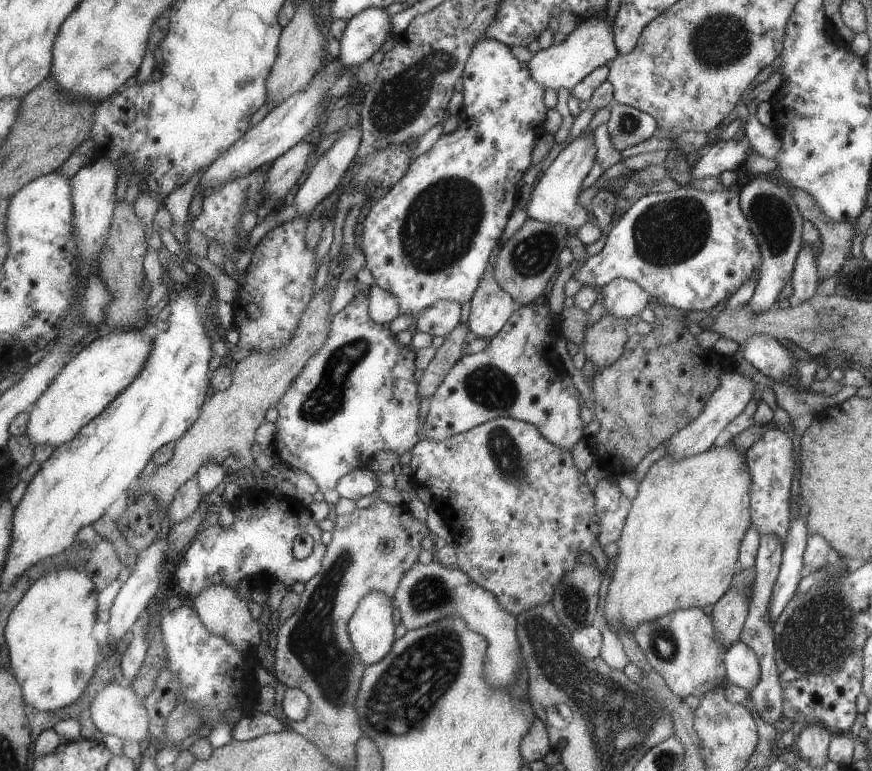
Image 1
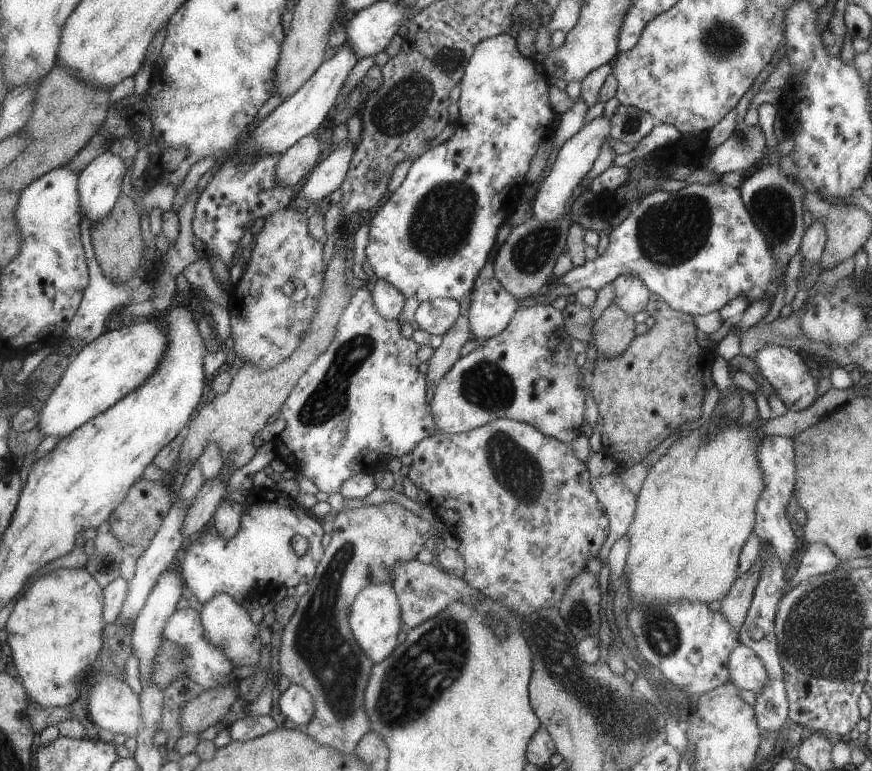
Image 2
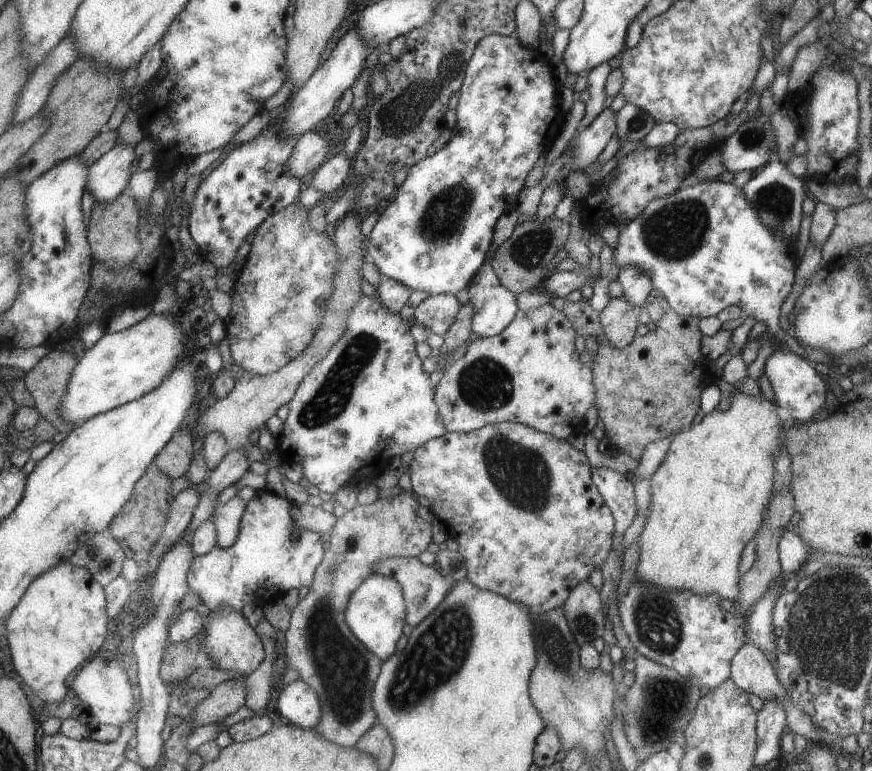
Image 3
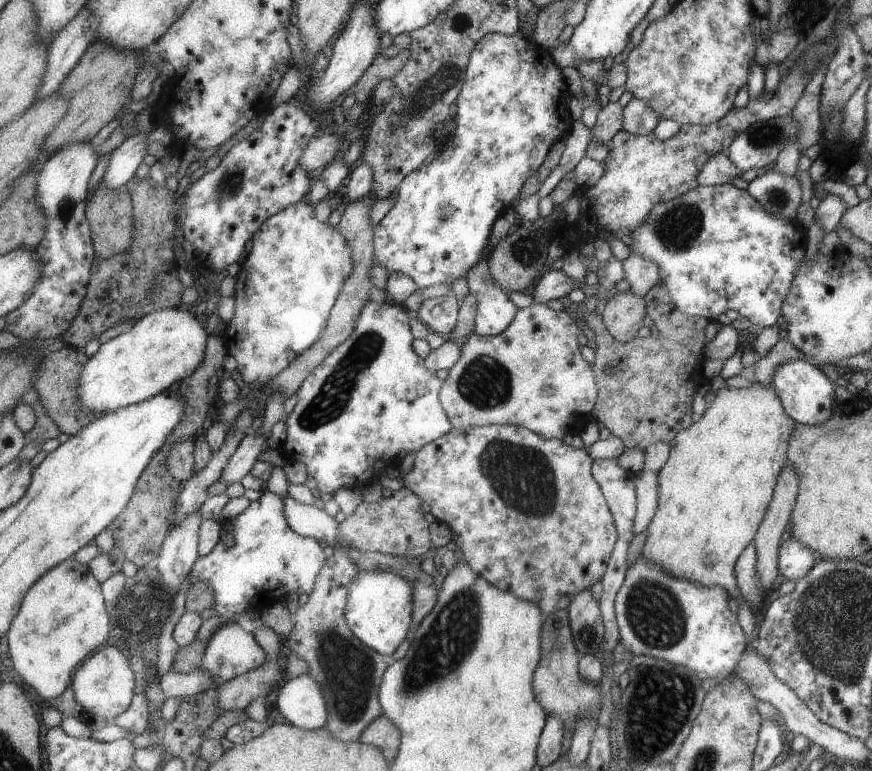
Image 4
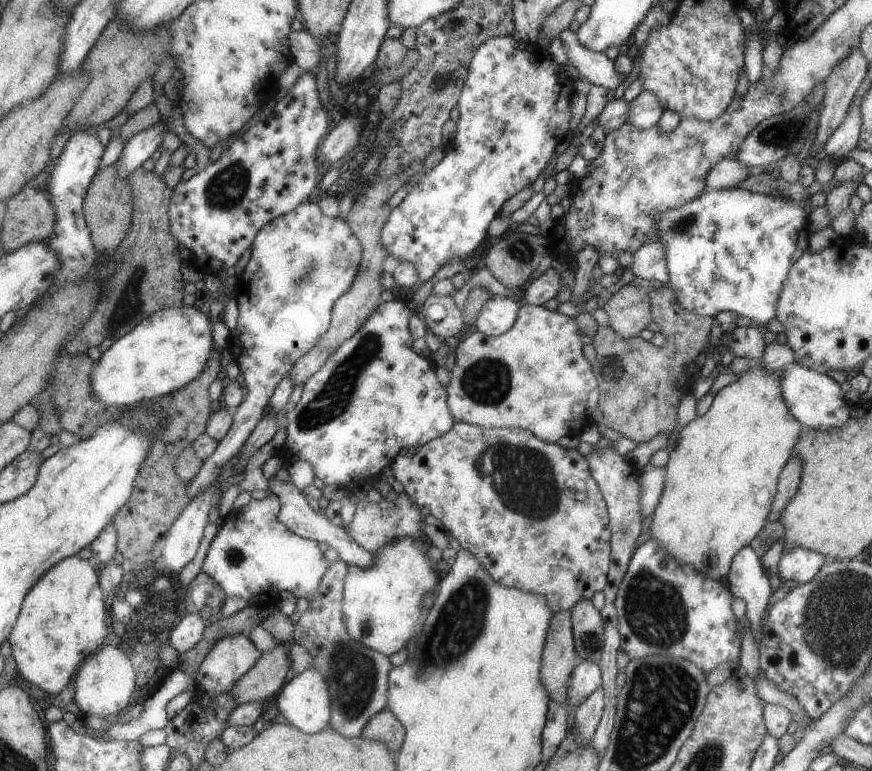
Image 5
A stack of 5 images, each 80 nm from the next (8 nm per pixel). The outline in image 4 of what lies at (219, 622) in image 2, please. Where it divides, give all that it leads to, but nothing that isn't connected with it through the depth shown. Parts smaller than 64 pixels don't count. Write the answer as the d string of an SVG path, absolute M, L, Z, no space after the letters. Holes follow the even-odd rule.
M231 620L231 622L221 626L211 639L202 660L202 669L214 679L214 684L211 687L219 688L226 682L263 666L264 662L269 659L270 656L259 646L255 636L251 632L243 630L237 622Z

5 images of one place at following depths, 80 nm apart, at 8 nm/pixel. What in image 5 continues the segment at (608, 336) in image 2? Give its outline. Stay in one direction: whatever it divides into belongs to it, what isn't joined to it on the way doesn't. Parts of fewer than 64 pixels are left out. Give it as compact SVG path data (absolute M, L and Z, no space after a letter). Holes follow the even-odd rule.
M629 283L605 300L602 309L608 314L608 326L621 338L637 337L651 322L647 290Z

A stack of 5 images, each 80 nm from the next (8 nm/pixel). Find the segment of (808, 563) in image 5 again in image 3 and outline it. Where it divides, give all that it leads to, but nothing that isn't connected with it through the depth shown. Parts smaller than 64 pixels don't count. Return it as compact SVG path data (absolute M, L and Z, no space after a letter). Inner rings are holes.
M784 529L777 543L778 561L783 578L794 575L802 568L808 560L810 549L798 536L796 532Z

